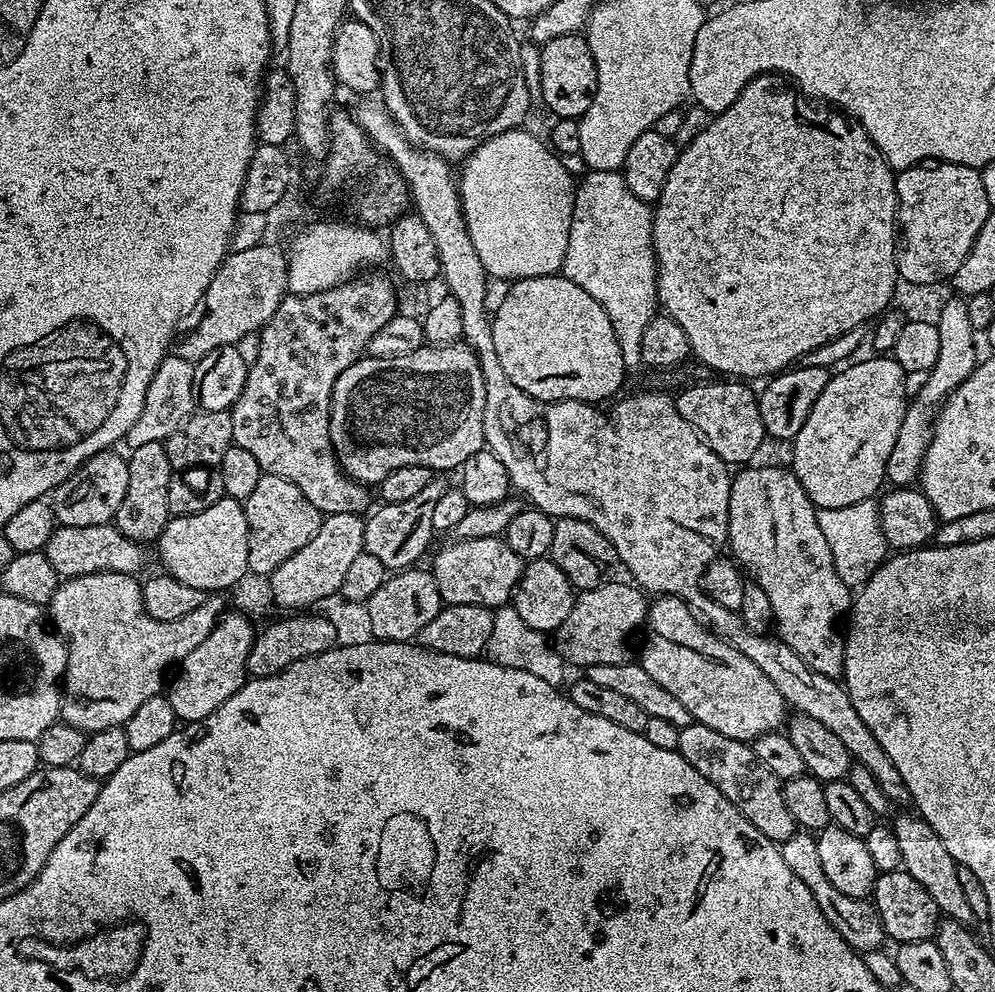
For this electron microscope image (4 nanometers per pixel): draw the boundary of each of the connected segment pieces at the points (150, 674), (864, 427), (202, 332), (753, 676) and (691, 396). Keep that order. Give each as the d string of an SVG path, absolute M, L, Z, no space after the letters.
M95 572L73 576L56 587L52 600L46 606L55 631L64 637L68 646L68 665L62 681L60 720L80 728L85 734L123 726L130 714L134 714L134 710L138 710L138 706L146 702L146 698L161 695L166 684L164 671L168 664L179 665L186 654L190 654L190 650L194 650L194 646L198 646L206 638L206 634L210 634L226 608L223 600L225 597L212 594L202 606L198 606L198 610L190 610L190 614L174 618L174 622L158 622L150 618L150 614L146 614L142 606L141 581L136 579L131 572Z
M888 354L871 358L857 359L829 379L792 441L794 458L790 470L817 509L871 500L880 483L885 483L890 450L898 442L898 429L902 427L910 395L904 367L896 359Z
M263 242L248 250L229 251L204 292L200 321L184 337L179 337L180 345L178 340L175 355L195 362L210 354L210 350L237 344L251 332L259 333L284 299L287 286L288 257L274 245Z
M656 596L648 605L647 628L648 637L638 648L638 663L658 686L670 690L690 710L695 723L745 742L775 732L785 723L790 709L782 694L778 694L778 686L746 654L734 650L734 646L711 631L685 600Z
M712 378L709 384L692 384L680 393L675 393L674 399L678 414L698 430L698 434L729 466L744 466L754 458L754 450L765 438L762 426L760 402L755 391L747 388L747 383L737 382L732 378Z

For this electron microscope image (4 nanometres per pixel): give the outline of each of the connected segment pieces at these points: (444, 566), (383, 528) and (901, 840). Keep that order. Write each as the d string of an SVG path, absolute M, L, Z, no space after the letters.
M498 536L490 538L453 539L432 560L430 571L445 605L465 604L497 610L511 601L516 583L524 573L525 561Z
M433 478L422 491L414 498L406 502L394 502L393 504L381 503L380 509L364 521L364 551L374 554L378 562L382 562L385 570L403 570L413 567L416 560L428 548L428 543L434 537L432 527L432 515L434 514L434 502L444 493L445 481Z
M902 814L896 817L890 826L898 840L898 847L901 849L903 869L916 882L925 886L926 892L930 894L934 902L938 903L938 908L947 919L971 925L975 921L975 916L970 907L970 902L967 901L962 891L962 886L959 885L959 865L956 859L950 854L950 850L946 850L946 844L934 832L932 826L921 819L919 815L911 815Z

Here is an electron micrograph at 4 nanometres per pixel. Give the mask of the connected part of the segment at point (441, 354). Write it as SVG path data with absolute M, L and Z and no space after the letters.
M453 342L450 344L438 344L435 346L425 346L414 350L408 354L395 356L394 358L378 358L376 356L365 355L356 360L342 374L338 374L338 382L334 382L332 391L332 401L330 402L330 418L328 419L328 430L330 432L330 442L336 455L336 461L340 464L340 469L352 480L357 480L365 486L379 486L382 478L390 470L398 470L398 466L426 466L431 468L433 473L444 474L459 469L461 464L470 458L470 454L478 454L485 447L484 443L484 411L486 410L486 386L482 378L480 363L476 353L463 342Z

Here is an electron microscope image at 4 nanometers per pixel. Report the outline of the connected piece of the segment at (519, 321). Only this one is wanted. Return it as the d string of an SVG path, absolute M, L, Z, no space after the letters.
M563 274L554 276L535 276L525 280L517 280L511 285L512 288L500 300L500 305L495 305L494 315L491 317L492 333L494 334L494 350L498 350L498 362L502 362L502 370L518 390L530 394L535 400L586 400L589 402L604 402L607 396L615 397L620 387L624 384L626 369L622 360L622 350L619 349L618 339L614 336L614 329L610 324L610 318L606 316L605 310L590 296L581 286L576 286Z

